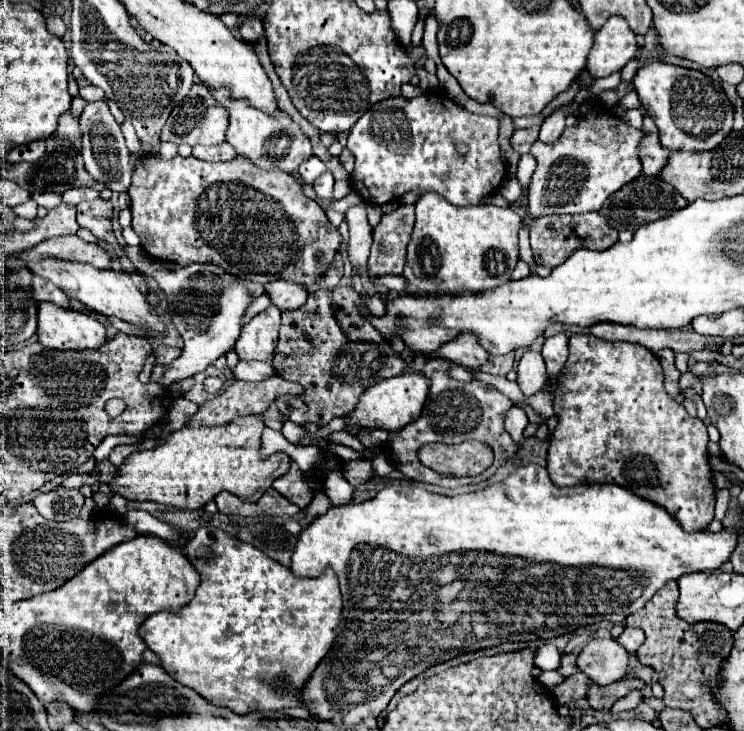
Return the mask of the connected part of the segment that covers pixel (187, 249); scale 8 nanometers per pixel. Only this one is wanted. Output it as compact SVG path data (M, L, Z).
M143 155L137 161L127 193L131 197L131 225L141 239L141 247L151 257L177 265L189 265L193 261L215 263L227 273L247 281L271 283L277 279L291 279L301 285L311 285L327 271L341 245L341 235L327 221L321 205L303 193L301 183L293 179L291 173L259 169L239 155L221 163L207 163L181 155L169 161L161 155Z

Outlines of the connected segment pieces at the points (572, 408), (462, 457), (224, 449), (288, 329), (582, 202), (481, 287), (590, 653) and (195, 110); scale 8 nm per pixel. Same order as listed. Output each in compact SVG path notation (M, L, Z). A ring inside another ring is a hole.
M591 333L585 335L571 335L569 337L569 361L565 367L565 373L561 373L559 383L557 383L557 397L555 397L555 415L559 417L557 429L553 431L551 439L549 439L549 453L547 453L547 471L551 481L557 487L575 487L581 483L615 483L619 487L625 487L627 491L639 495L641 499L647 499L659 507L663 507L667 513L671 513L681 527L687 533L693 531L705 531L707 525L713 521L713 511L715 511L715 483L713 483L713 469L709 465L709 451L707 451L707 429L705 423L701 419L693 419L689 417L689 413L685 411L685 407L677 401L673 401L663 387L663 369L659 359L649 353L645 347L637 345L637 343L627 343L627 341L619 341L619 343L609 343L603 341Z
M427 443L419 449L419 461L425 467L435 469L443 475L479 475L483 473L491 461L493 453L483 443L457 443L457 445L443 445L443 443Z
M261 415L239 417L237 421L223 427L199 427L199 429L179 429L167 435L155 449L131 453L119 467L119 477L111 483L113 493L119 493L127 499L139 501L157 501L177 509L201 509L209 503L219 491L237 493L237 497L247 501L257 501L275 479L283 477L289 471L291 457L287 453L273 453L271 457L261 457L261 433L265 429Z
M351 285L309 293L305 305L295 311L283 311L279 345L273 357L277 375L297 381L305 387L301 397L279 397L279 411L293 423L315 423L325 427L335 417L355 411L359 397L375 383L403 373L405 361L393 351L391 343L373 327L367 309L367 297Z
M595 107L585 115L579 115L577 125L565 127L565 135L559 137L559 155L555 155L555 165L537 165L527 189L529 215L575 215L601 209L609 195L641 175L641 141L641 131L627 125L627 121L607 109Z
M423 193L415 203L415 227L407 247L407 263L403 277L411 291L417 293L457 293L457 291L489 291L509 281L517 261L519 261L519 239L521 215L513 207L497 205L471 205L455 207L445 201L439 193Z
M591 639L577 657L579 669L597 685L611 685L629 673L629 653L615 639Z
M193 83L191 91L183 101L171 111L163 131L161 131L161 141L173 141L177 145L187 143L187 145L215 145L219 141L225 141L225 129L229 125L229 113L227 109L211 95L207 85L203 83Z

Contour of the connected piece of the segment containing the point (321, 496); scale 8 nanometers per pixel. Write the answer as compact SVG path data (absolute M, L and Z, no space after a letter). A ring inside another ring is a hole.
M323 491L315 493L313 501L311 501L309 507L307 507L307 521L311 521L311 519L315 519L317 515L321 515L327 507L329 507L329 497L327 497Z

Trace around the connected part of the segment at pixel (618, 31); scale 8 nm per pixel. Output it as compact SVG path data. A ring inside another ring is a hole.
M609 17L607 23L595 33L595 43L589 51L587 71L595 77L607 77L621 71L637 53L635 33L623 17Z

